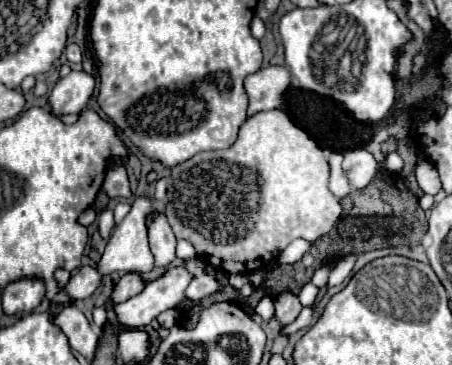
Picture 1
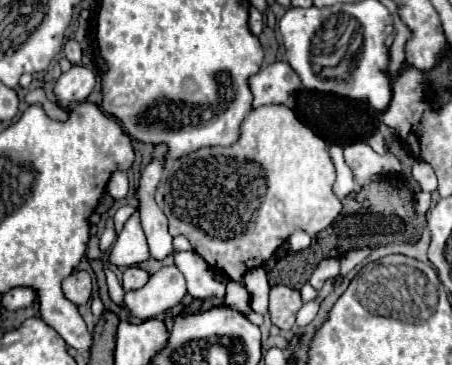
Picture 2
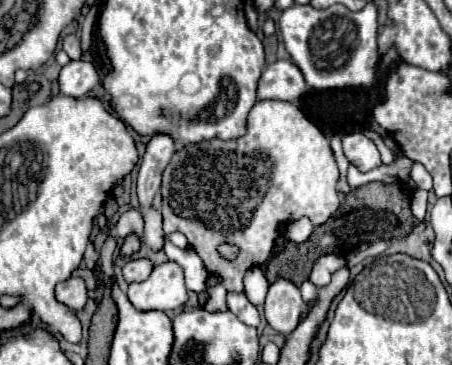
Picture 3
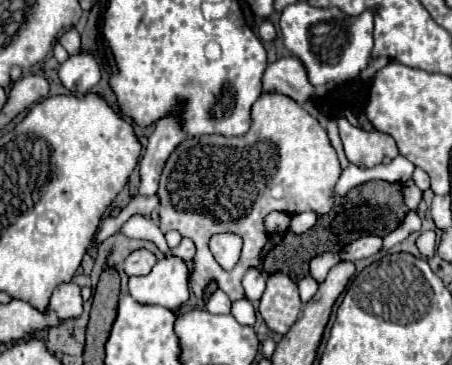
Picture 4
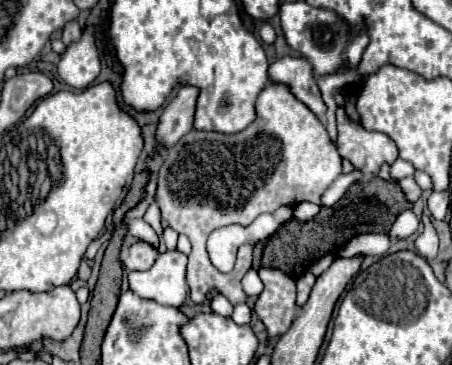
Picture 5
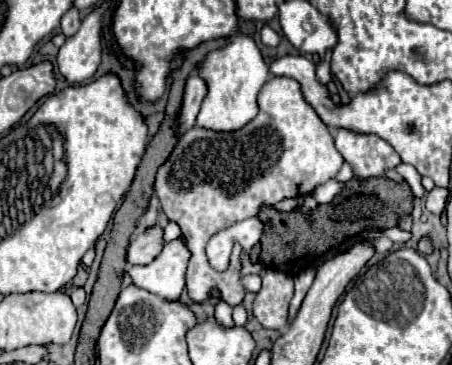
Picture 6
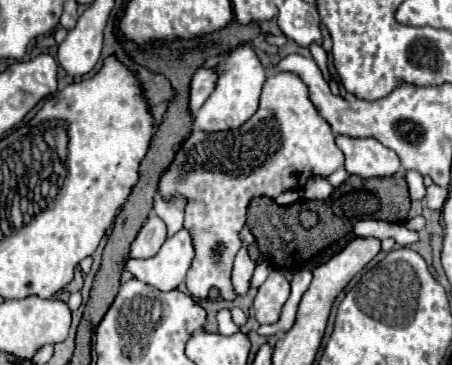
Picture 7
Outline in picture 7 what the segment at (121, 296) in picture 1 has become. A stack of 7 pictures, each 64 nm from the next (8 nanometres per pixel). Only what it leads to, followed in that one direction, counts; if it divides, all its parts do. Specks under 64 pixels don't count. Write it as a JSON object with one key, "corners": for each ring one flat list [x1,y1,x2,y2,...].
{"corners":[[150,214,148,220,144,222,142,230,138,232,136,240,132,242,130,256,132,258,150,258,160,250,160,246,164,244,166,238,168,238,166,224,156,214]]}

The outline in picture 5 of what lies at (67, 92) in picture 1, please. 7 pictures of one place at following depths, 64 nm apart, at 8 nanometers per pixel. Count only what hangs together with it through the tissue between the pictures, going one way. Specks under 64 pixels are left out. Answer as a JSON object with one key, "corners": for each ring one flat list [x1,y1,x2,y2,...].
{"corners":[[84,26,80,40,66,46,58,62,60,78,74,90,84,90,100,74,100,58,94,42,94,26]]}

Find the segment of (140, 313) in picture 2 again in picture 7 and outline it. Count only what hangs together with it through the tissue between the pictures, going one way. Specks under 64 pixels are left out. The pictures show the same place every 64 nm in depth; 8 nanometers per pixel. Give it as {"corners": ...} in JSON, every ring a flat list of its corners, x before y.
{"corners":[[182,228,174,236,170,236,156,256,152,258,130,258,126,268,134,274,134,278,152,284,166,292,168,288,178,288,184,282,184,276,194,260,194,244,190,230]]}

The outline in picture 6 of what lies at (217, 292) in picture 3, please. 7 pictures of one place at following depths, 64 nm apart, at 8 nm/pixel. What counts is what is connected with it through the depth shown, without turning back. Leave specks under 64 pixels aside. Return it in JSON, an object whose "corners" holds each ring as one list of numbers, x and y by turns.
{"corners":[[220,300,216,304,216,322,224,328,234,328,234,320,232,320,232,306,228,306,224,300]]}

